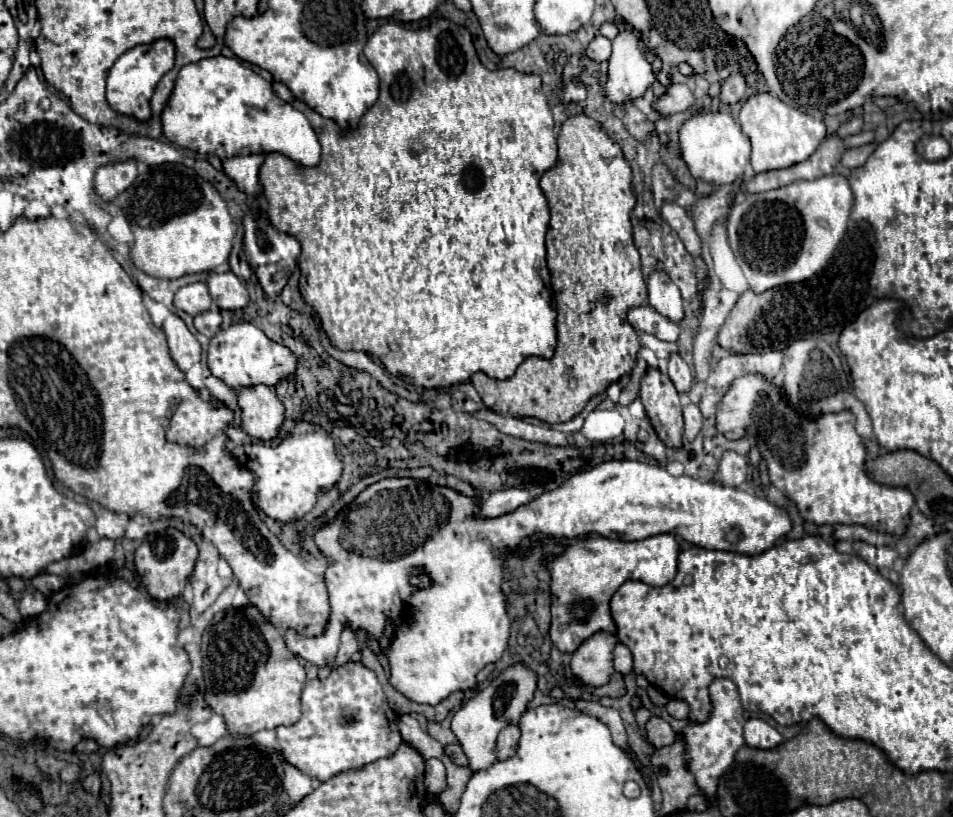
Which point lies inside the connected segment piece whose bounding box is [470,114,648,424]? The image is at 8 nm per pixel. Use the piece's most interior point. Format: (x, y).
(595, 269)

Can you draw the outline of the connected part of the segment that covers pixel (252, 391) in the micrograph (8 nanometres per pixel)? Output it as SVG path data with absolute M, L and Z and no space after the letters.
M256 386L242 388L238 394L242 408L244 430L258 440L274 440L286 420L284 404L278 400L274 388Z

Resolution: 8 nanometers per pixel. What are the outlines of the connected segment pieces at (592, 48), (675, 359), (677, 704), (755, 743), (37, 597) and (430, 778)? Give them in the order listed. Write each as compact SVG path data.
M596 36L586 48L586 56L596 62L606 62L610 54L612 54L612 42L604 36Z
M672 354L672 358L668 360L668 376L670 376L672 384L676 386L678 394L686 394L690 390L692 374L690 374L690 368L686 366L686 362L678 354Z
M670 699L666 705L667 712L676 719L687 719L689 715L689 706L680 699Z
M762 718L746 720L746 724L744 724L744 740L746 740L748 746L762 748L762 750L776 748L776 746L782 744L780 732L774 726L770 726L768 722L764 722Z
M26 592L18 604L18 610L22 614L22 618L32 618L38 616L46 610L46 596L42 592Z
M430 758L426 760L426 780L424 780L428 792L432 794L440 794L444 790L446 784L446 770L444 764L438 758Z

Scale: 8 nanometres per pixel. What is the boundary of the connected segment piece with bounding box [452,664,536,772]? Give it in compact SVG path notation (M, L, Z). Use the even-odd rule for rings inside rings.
M516 664L508 670L504 670L500 676L490 680L488 688L476 692L452 718L452 732L456 734L458 742L464 748L464 754L470 760L470 768L474 772L486 770L492 766L496 758L496 738L502 728L508 724L516 724L524 710L528 708L528 702L532 700L536 690L536 676L524 666Z

